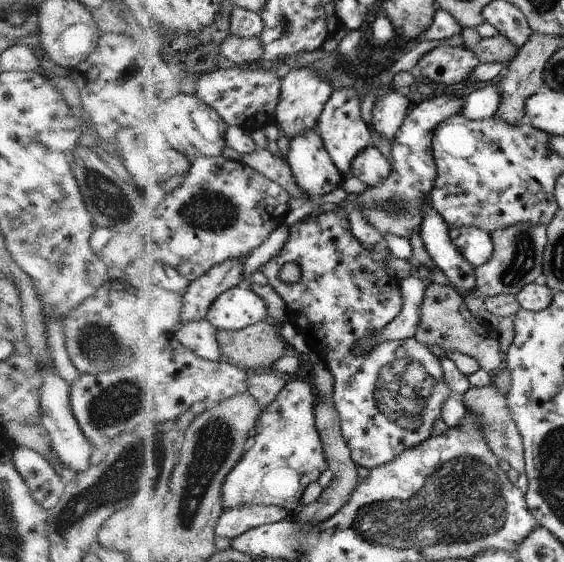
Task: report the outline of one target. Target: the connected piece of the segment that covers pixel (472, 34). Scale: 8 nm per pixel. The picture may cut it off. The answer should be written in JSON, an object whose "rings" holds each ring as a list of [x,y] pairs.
{"rings":[[[462,28],[463,45],[470,49],[481,64],[486,63],[510,63],[518,54],[518,47],[513,41],[509,41],[501,32],[497,36],[483,39],[473,28]]]}

